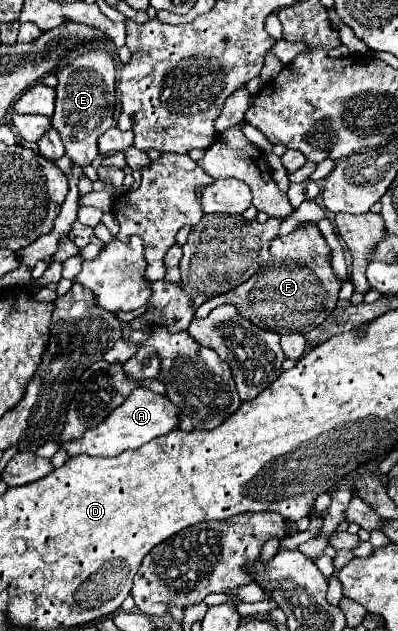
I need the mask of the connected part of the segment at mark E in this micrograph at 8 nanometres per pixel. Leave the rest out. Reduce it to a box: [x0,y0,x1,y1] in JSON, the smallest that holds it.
[51,43,117,167]

